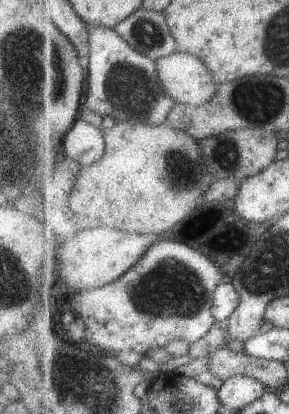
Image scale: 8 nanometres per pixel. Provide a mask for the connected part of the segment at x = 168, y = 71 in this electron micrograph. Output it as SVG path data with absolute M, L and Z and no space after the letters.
M178 52L160 58L156 61L156 68L166 94L179 104L202 106L218 92L219 84L214 80L210 68L192 53Z

